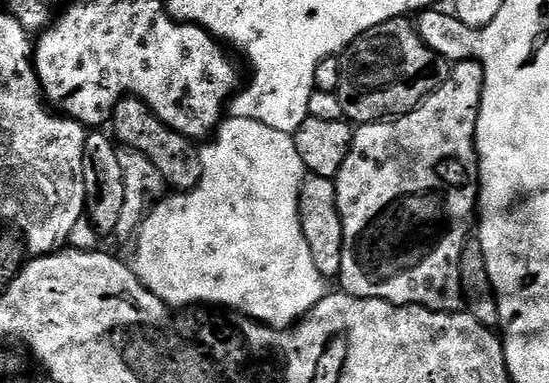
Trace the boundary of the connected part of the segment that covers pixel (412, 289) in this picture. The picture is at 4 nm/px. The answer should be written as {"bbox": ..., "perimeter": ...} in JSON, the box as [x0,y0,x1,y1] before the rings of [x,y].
{"bbox":[335,59,485,311],"perimeter":[[[464,59],[462,63],[454,64],[451,67],[451,75],[443,84],[433,92],[428,99],[423,100],[418,107],[413,108],[408,115],[401,115],[393,119],[388,119],[382,123],[365,123],[354,128],[355,136],[349,149],[349,157],[345,157],[345,165],[341,165],[339,174],[335,176],[335,188],[337,189],[337,209],[341,213],[341,229],[343,230],[343,248],[341,249],[341,273],[337,280],[338,286],[348,295],[358,299],[383,299],[387,303],[395,303],[398,307],[427,307],[430,311],[463,311],[465,300],[463,298],[463,286],[461,285],[461,253],[465,245],[472,238],[473,224],[477,219],[477,204],[479,201],[479,154],[475,148],[475,134],[477,133],[477,117],[479,116],[479,106],[483,96],[483,82],[485,73],[483,66],[475,59]]]}

